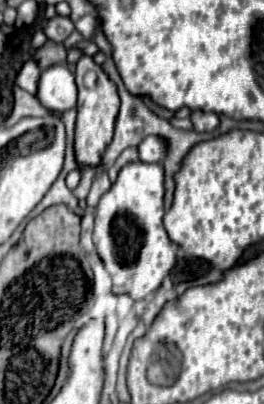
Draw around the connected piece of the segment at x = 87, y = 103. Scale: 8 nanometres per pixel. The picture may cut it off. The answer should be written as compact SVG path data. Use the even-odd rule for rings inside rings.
M82 56L76 62L76 84L78 84L78 116L76 116L76 136L74 136L74 156L78 162L78 168L84 170L88 166L98 166L102 160L104 150L112 142L114 136L114 122L118 116L120 98L116 92L116 86L110 82L110 78L102 72L98 64L90 56ZM88 72L94 72L96 82L88 86L86 76Z

